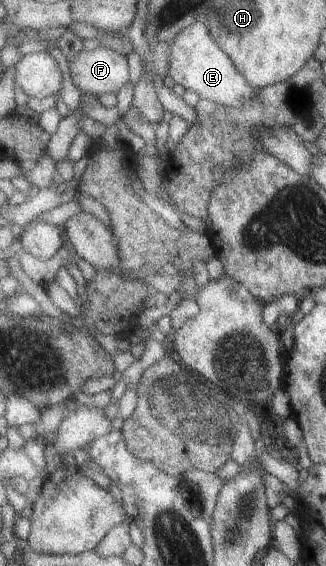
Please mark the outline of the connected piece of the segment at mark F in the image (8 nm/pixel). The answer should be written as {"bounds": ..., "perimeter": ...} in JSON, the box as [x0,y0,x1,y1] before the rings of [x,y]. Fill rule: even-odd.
{"bounds":[67,45,129,93],"perimeter":[[[97,45],[67,61],[72,83],[82,93],[118,92],[129,82],[129,61],[113,49]]]}

